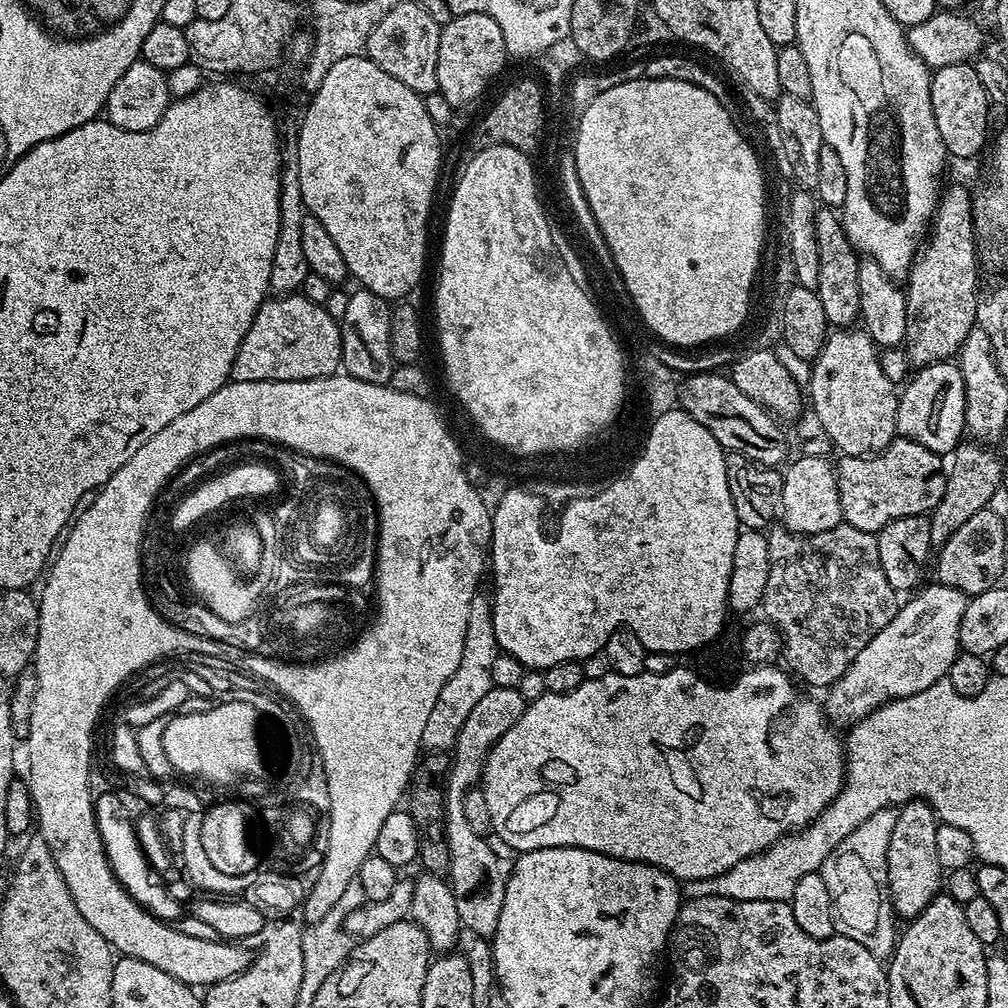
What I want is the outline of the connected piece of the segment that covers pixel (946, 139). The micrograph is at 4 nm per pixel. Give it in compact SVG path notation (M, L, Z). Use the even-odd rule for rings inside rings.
M971 63L942 66L935 69L932 72L930 102L934 110L934 122L938 122L938 134L942 134L944 150L949 157L957 156L960 160L968 160L971 156L978 155L980 151L980 155L985 151L990 140L990 132L988 136L988 109L990 109L990 103L986 90L983 89L982 83L978 82L978 77Z

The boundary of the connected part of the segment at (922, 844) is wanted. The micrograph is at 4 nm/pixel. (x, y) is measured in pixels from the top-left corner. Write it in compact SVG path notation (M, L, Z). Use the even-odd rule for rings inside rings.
M908 802L899 809L896 825L887 833L886 892L887 895L888 892L892 895L893 905L891 904L891 907L901 917L915 918L919 916L926 905L935 900L941 891L942 869L936 853L937 823L938 817L933 812L931 804Z

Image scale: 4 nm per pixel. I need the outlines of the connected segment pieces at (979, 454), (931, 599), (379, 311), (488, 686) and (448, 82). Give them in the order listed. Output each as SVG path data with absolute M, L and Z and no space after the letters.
M962 442L955 452L951 453L952 465L947 465L946 468L944 493L938 506L934 506L928 516L930 542L933 549L939 550L946 542L946 538L950 538L950 534L954 534L954 530L958 530L958 526L962 526L962 522L970 518L970 514L974 514L980 508L989 507L993 503L992 495L1000 488L1002 460L993 449L992 453L988 448L991 447L980 442Z
M932 582L929 588L921 587L908 599L912 598L897 607L894 618L858 650L858 658L854 658L846 674L842 674L841 685L864 684L864 692L856 688L840 689L840 686L831 689L833 706L841 708L851 718L863 717L889 700L913 696L934 686L947 677L954 658L961 651L960 623L969 597L962 590Z
M360 288L349 295L346 314L338 321L340 326L340 362L349 376L371 384L388 384L394 361L392 359L392 335L390 318L393 305L369 288Z
M477 594L472 599L472 613L466 622L466 638L462 650L462 662L458 662L458 670L450 674L450 678L442 686L438 694L438 702L434 702L434 710L430 710L430 718L426 718L426 730L422 730L421 745L428 750L451 750L456 747L458 730L462 730L462 722L474 710L474 705L494 687L492 667L496 664L498 649L492 625L492 606L487 595Z
M462 12L451 17L449 24L445 23L440 30L440 45L438 46L438 90L452 104L453 109L460 110L463 104L476 100L488 88L488 83L504 68L504 63L510 60L506 42L502 38L502 30L494 18L485 12Z

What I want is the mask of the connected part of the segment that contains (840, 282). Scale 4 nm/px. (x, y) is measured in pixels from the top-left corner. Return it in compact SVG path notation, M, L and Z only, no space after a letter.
M819 207L815 214L815 240L818 242L818 286L814 289L831 327L848 328L860 315L861 290L858 289L859 257L845 236L841 217L831 208Z

